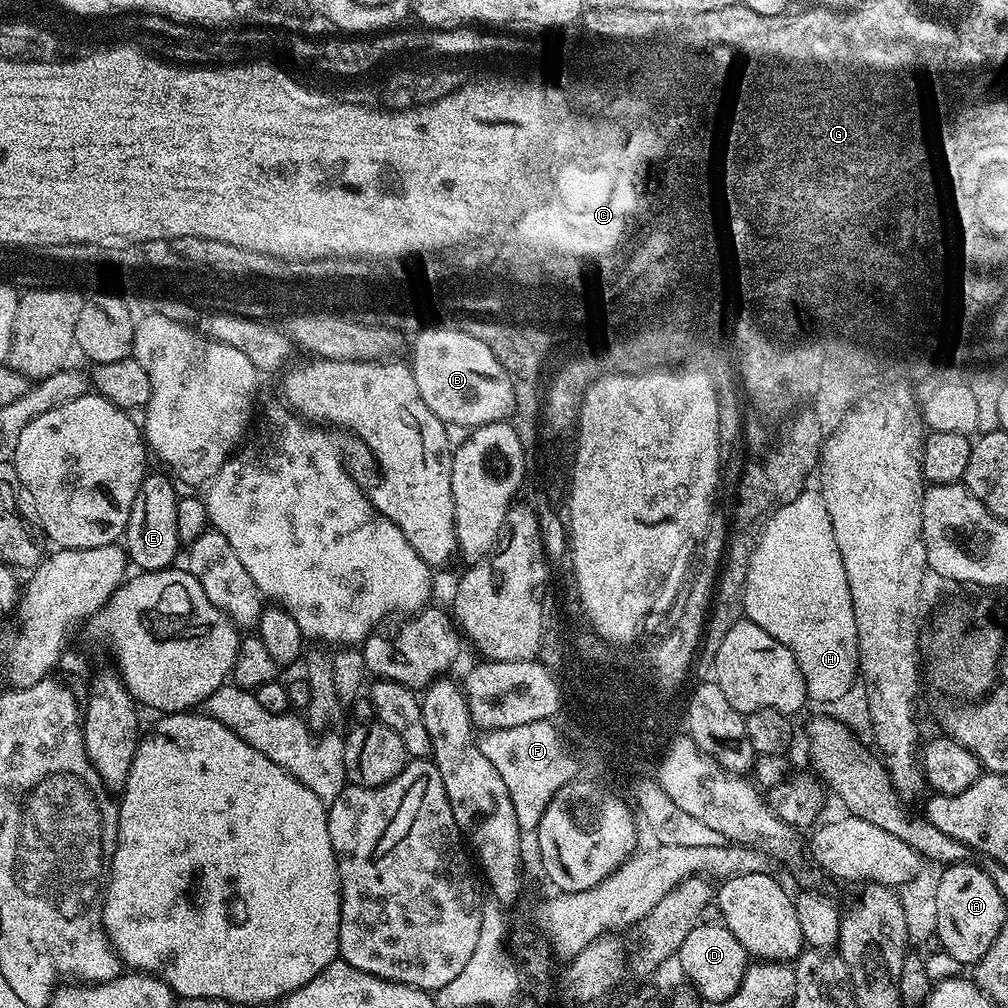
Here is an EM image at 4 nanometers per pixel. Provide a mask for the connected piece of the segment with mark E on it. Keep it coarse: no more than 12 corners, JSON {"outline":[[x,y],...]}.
{"outline":[[145,475],[122,537],[140,572],[181,555],[180,496],[167,475]]}

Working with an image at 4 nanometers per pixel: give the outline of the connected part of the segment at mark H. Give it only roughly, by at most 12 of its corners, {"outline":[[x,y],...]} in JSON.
{"outline":[[819,491],[774,513],[748,558],[744,616],[836,704],[860,655]]}

